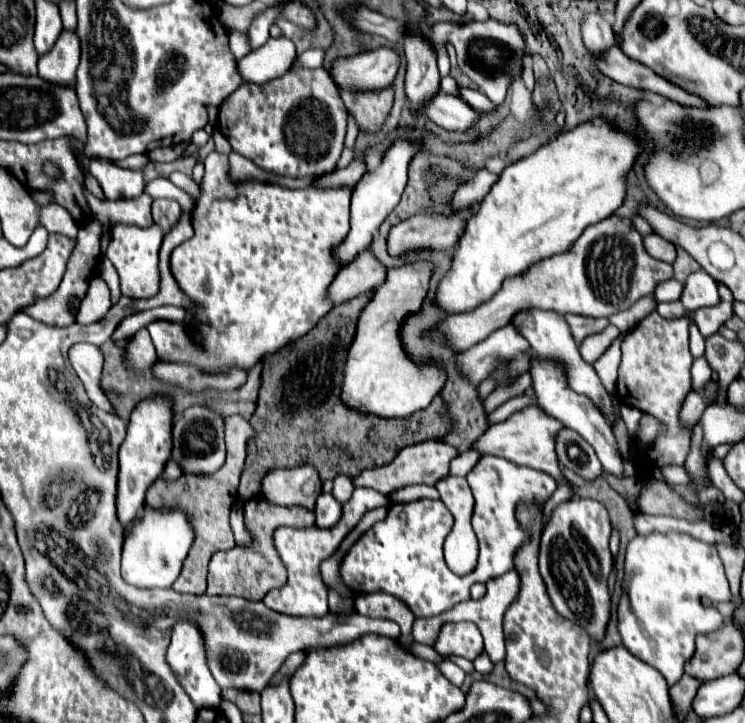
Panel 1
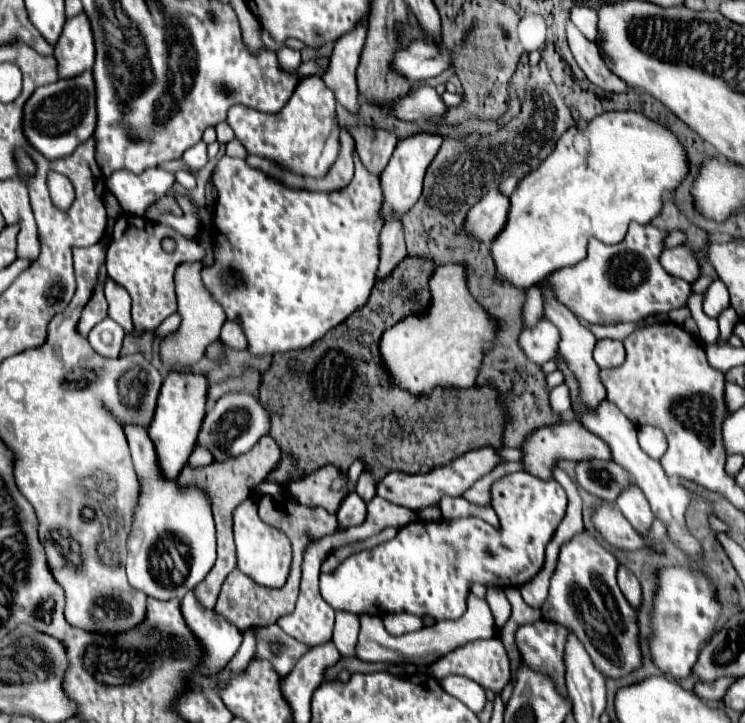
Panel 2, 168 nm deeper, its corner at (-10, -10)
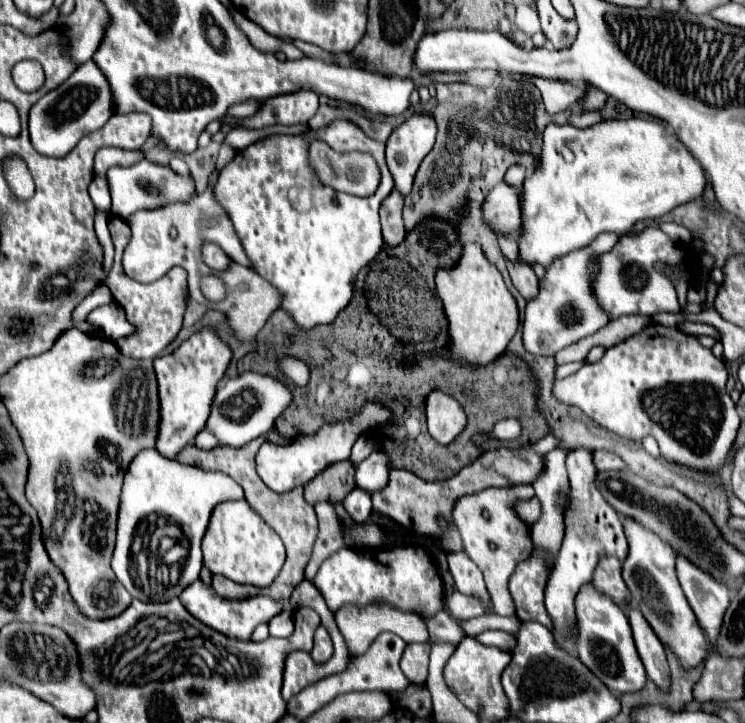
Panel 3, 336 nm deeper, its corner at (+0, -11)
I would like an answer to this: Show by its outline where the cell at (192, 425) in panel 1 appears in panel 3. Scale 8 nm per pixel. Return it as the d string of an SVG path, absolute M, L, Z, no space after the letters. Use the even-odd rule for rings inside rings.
M246 372L236 378L228 378L226 384L216 390L206 428L220 440L220 446L238 448L258 436L268 434L274 426L274 420L280 416L280 412L284 412L290 402L292 394L286 384L258 372Z

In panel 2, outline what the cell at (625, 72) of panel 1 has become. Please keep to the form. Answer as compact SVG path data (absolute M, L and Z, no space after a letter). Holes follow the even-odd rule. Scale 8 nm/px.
M570 21L566 23L566 37L576 63L594 85L612 93L624 93L628 89L614 73L608 71L606 65L602 65L602 57L598 57L598 45L588 41Z

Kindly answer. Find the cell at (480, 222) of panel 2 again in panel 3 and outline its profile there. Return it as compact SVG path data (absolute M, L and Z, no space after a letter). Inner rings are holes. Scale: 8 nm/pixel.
M500 182L492 188L482 204L482 216L492 224L496 234L504 232L504 236L518 236L520 230L520 204L518 190Z

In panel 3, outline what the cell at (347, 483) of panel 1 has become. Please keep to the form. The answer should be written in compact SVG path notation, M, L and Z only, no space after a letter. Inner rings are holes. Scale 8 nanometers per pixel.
M372 452L364 462L356 466L356 486L366 492L376 492L388 482L388 458L382 452Z

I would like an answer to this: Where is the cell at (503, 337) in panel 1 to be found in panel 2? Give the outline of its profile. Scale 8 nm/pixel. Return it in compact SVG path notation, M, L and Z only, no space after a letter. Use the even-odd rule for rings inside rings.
M546 317L538 319L536 325L526 327L520 335L522 349L526 351L526 357L534 363L546 363L558 355L558 343L560 333L554 323L550 323Z

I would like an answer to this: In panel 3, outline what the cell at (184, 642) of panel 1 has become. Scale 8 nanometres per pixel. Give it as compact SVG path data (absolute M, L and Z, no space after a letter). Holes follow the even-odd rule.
M196 580L194 584L190 584L178 598L184 604L184 608L188 608L188 612L192 612L192 616L196 616L196 620L200 620L202 624L208 624L212 630L216 630L224 636L232 636L236 640L250 640L250 636L258 624L268 622L270 618L274 618L280 612L292 610L288 600L272 600L268 596L254 596L248 600L224 600L212 588L206 588L202 584L202 580Z

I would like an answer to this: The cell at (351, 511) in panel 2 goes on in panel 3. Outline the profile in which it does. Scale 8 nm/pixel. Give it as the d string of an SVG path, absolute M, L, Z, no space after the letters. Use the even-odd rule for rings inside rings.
M352 490L344 502L342 502L344 510L348 512L348 516L354 520L354 522L366 522L370 518L370 512L372 512L372 502L370 502L370 494L364 492L364 490Z

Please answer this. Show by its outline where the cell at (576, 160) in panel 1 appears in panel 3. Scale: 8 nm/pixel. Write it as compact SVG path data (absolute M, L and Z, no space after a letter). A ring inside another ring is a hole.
M646 118L602 120L588 128L548 124L544 146L546 150L542 150L538 168L524 180L520 190L522 228L518 236L518 256L520 262L528 266L542 264L546 268L552 260L586 248L602 232L626 234L638 220L654 220L684 202L700 198L706 184L702 166L686 146L662 124Z

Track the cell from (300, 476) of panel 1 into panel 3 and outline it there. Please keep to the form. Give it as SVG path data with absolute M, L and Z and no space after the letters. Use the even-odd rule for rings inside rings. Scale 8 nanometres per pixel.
M344 460L338 464L330 464L308 484L304 484L304 500L312 506L318 502L340 504L354 488L354 466L350 460Z

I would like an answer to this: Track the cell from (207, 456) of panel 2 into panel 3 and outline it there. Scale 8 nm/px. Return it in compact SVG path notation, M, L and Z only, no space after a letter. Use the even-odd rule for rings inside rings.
M206 428L196 436L196 448L204 448L204 450L212 450L218 446L218 440L214 438L214 434L210 434Z

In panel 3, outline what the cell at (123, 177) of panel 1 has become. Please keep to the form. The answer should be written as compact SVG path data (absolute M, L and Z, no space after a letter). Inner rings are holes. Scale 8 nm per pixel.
M140 160L130 168L110 168L108 170L108 186L112 194L112 214L118 218L128 218L144 208L158 208L162 204L188 200L194 194L194 182L190 176L178 176L168 166L152 164L148 160Z

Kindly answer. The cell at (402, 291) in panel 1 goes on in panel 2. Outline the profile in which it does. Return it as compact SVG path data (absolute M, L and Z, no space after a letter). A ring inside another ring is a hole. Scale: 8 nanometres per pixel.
M466 263L436 267L430 277L432 305L428 313L396 323L382 335L380 351L390 377L414 395L428 395L432 387L446 385L468 389L476 385L486 353L496 345L498 323L470 295L466 285Z

